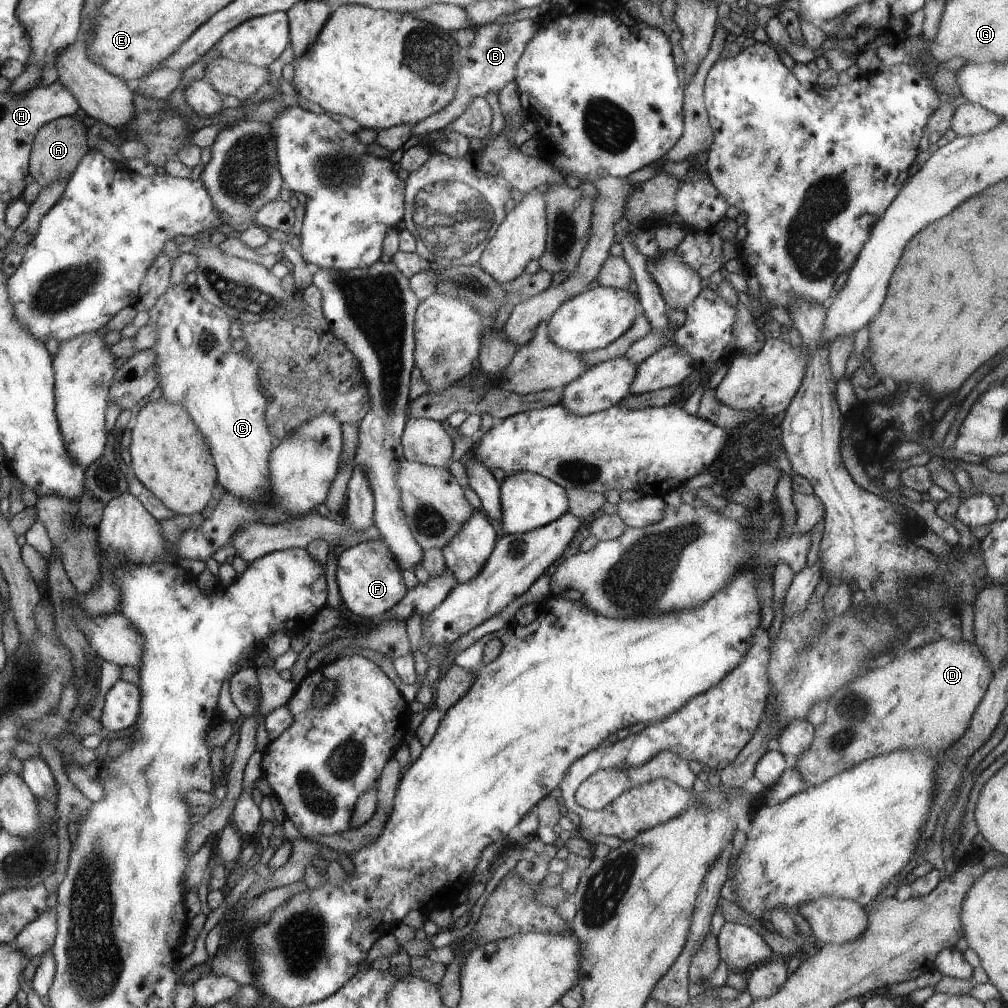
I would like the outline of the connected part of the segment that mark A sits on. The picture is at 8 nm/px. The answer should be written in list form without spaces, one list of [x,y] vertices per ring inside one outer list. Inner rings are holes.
[[[74,116],[62,117],[44,124],[32,148],[31,174],[42,187],[56,180],[68,180],[88,153],[88,136],[84,124]]]

